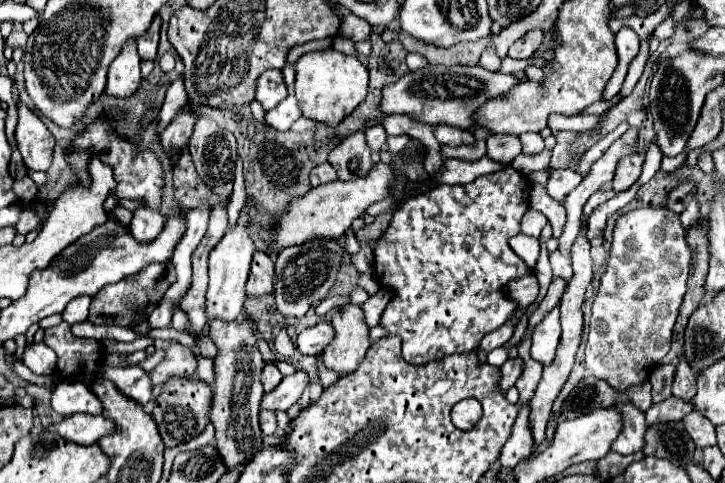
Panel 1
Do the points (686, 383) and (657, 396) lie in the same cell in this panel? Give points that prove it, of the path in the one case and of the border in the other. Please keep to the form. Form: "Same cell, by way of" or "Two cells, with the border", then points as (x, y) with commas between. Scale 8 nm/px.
Two cells, with the border (673, 396), (672, 387), (674, 377), (676, 376), (676, 371), (678, 370), (678, 365), (681, 361), (680, 357)

